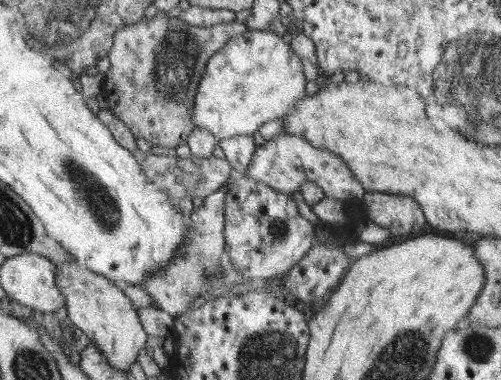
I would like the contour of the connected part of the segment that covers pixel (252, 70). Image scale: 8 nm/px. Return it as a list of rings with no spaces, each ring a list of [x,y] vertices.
[[[248,29],[245,33],[229,40],[229,43],[208,61],[195,97],[194,121],[197,128],[213,132],[219,141],[223,138],[252,136],[267,121],[289,116],[294,112],[295,105],[303,101],[308,94],[303,58],[293,51],[293,47],[283,37],[269,29]]]

